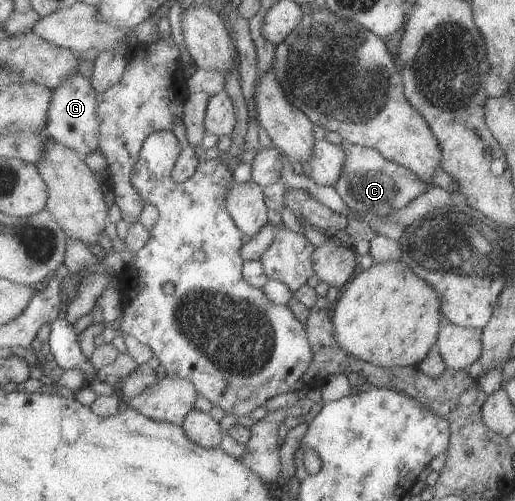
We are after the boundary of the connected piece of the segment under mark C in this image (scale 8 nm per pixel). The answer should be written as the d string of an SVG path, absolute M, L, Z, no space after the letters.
M345 139L339 147L345 149L345 165L333 187L337 198L341 198L350 210L375 213L385 217L409 205L415 197L419 197L429 188L427 183L423 183L415 173L411 173L403 165L385 159L377 149L353 145Z

